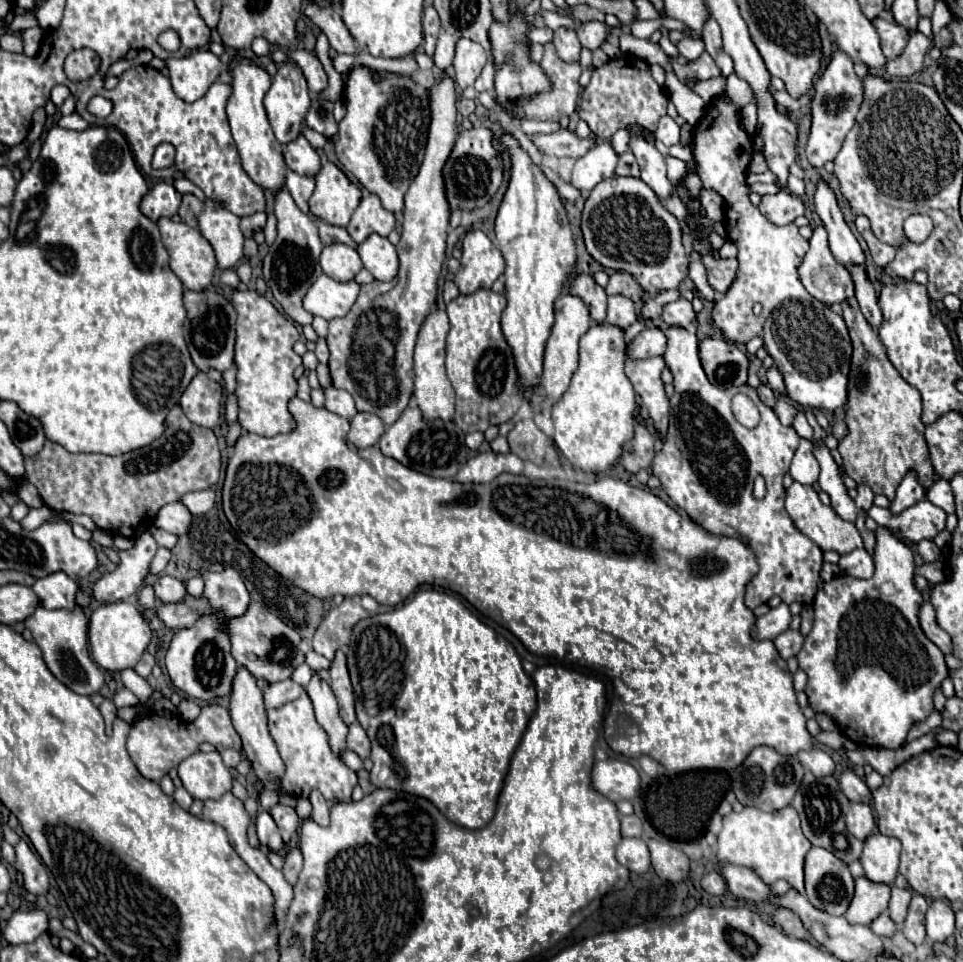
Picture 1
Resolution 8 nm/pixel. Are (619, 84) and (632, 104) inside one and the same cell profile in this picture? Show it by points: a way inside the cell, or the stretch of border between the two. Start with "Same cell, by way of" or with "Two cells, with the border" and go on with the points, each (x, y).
Same cell, by way of (626, 87)

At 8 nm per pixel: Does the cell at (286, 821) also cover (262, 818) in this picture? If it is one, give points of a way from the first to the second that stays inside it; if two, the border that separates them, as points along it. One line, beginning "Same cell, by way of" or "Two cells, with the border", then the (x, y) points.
Two cells, with the border (270, 812), (271, 817), (273, 817), (275, 823), (277, 824), (277, 827), (279, 828), (284, 846), (286, 848)

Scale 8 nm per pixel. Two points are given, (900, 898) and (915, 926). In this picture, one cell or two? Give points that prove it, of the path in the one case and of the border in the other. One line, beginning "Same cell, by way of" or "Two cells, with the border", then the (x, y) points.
Two cells, with the border (900, 929), (902, 928), (903, 923), (907, 918), (909, 905), (914, 893)

